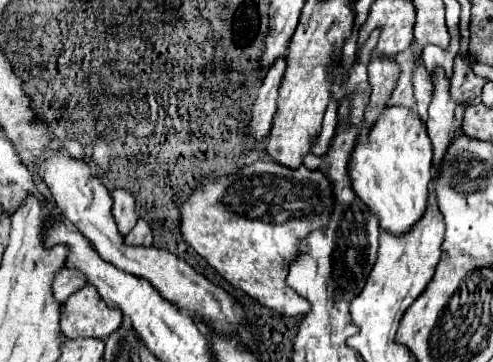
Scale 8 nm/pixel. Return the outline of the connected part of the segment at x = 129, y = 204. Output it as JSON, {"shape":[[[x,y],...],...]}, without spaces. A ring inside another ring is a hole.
{"shape":[[[115,190],[113,194],[113,218],[119,228],[121,236],[127,236],[129,230],[133,230],[133,224],[137,222],[133,196],[127,190]]]}

